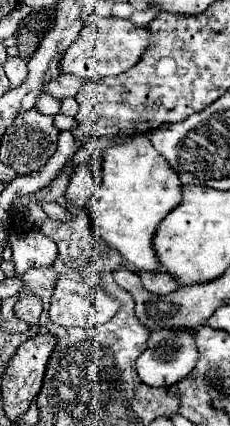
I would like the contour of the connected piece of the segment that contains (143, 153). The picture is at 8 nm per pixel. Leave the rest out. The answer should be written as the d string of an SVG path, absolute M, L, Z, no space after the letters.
M145 134L131 136L129 142L103 150L95 156L93 170L99 176L99 188L89 200L87 212L97 222L99 236L119 250L123 260L137 270L159 272L159 258L153 248L155 230L161 218L181 202L181 184L167 160L151 146Z

